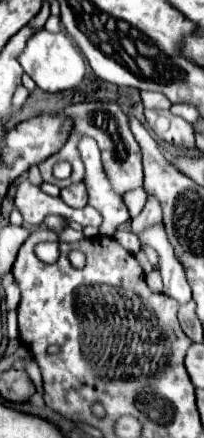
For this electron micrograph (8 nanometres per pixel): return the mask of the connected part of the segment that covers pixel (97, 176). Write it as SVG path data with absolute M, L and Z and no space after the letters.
M83 139L79 145L79 151L85 165L83 185L87 187L87 193L89 193L89 205L103 215L103 225L99 227L99 233L111 237L113 225L117 227L131 219L129 209L123 197L111 189L111 183L107 181L107 175L99 157L99 147L95 145L95 141Z

